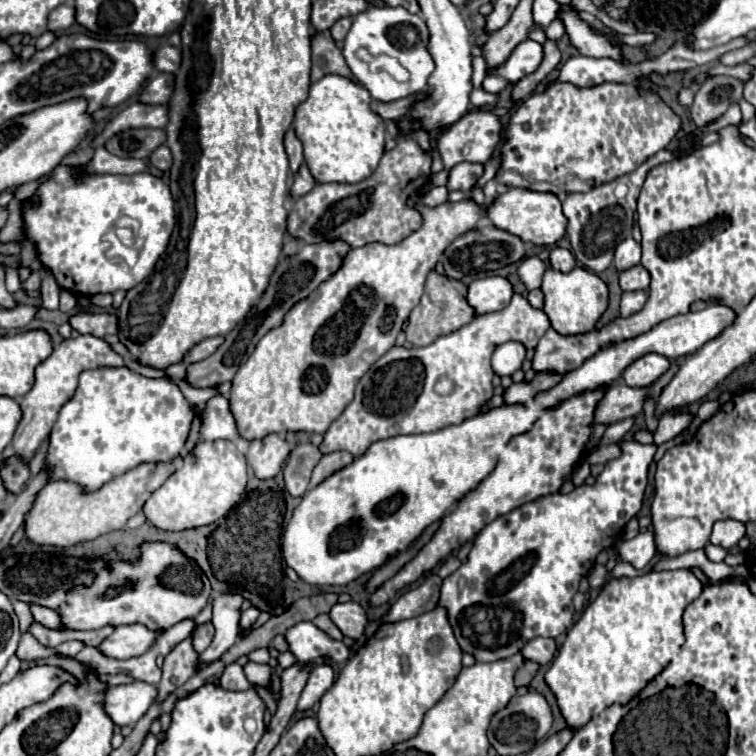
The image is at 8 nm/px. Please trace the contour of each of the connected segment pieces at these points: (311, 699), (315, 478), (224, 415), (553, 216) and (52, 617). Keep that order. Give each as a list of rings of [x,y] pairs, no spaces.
[[[322,663],[314,665],[314,667],[310,669],[308,681],[306,681],[304,689],[302,689],[302,695],[300,695],[300,699],[298,699],[298,707],[296,707],[296,709],[298,709],[298,711],[306,711],[306,709],[314,707],[314,705],[320,701],[320,697],[332,687],[332,683],[334,683],[332,677],[334,677],[332,667],[322,665]]]
[[[334,451],[334,453],[328,453],[324,455],[318,465],[314,467],[312,471],[312,479],[310,479],[310,487],[316,487],[318,483],[322,483],[326,477],[330,477],[332,473],[340,471],[342,467],[350,465],[354,461],[354,457],[348,453],[348,451]]]
[[[212,397],[204,403],[200,435],[204,441],[214,441],[214,439],[238,441],[240,439],[236,419],[230,411],[230,403],[226,397]]]
[[[510,187],[500,193],[488,209],[488,217],[498,229],[514,233],[522,237],[522,241],[530,241],[534,245],[552,247],[556,245],[566,233],[566,217],[562,213],[560,199],[554,193],[538,193],[524,187]]]
[[[30,605],[30,609],[32,609],[34,619],[36,619],[40,625],[44,625],[44,627],[48,627],[48,629],[54,629],[54,631],[64,631],[64,629],[66,629],[64,623],[62,623],[62,617],[60,617],[56,611],[52,611],[52,609],[42,609],[40,605]]]

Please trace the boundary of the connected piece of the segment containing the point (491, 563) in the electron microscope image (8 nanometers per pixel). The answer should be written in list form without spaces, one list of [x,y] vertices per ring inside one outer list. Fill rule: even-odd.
[[[626,441],[622,443],[622,455],[618,459],[612,459],[604,465],[604,471],[596,477],[596,483],[594,485],[580,485],[576,487],[572,493],[568,495],[562,495],[562,493],[552,493],[552,495],[546,495],[546,497],[540,497],[536,501],[530,501],[530,503],[524,503],[520,507],[516,507],[514,511],[494,519],[492,523],[488,523],[474,539],[474,547],[470,549],[470,555],[468,555],[468,561],[462,563],[450,577],[446,577],[442,581],[442,587],[440,587],[440,597],[438,597],[438,607],[444,607],[448,611],[448,621],[454,629],[454,637],[460,645],[460,649],[464,653],[470,653],[474,655],[476,661],[498,661],[498,659],[506,659],[514,653],[518,653],[530,639],[534,637],[558,637],[560,633],[564,633],[570,625],[572,625],[572,615],[574,615],[574,607],[572,607],[572,597],[576,595],[578,591],[578,585],[580,585],[580,579],[582,575],[588,575],[588,571],[592,569],[594,561],[596,561],[596,555],[602,551],[602,549],[610,549],[620,537],[622,537],[622,529],[624,525],[640,511],[642,507],[642,497],[644,497],[644,489],[646,489],[646,481],[648,481],[648,467],[652,463],[652,457],[656,453],[656,445],[642,445],[638,441]]]

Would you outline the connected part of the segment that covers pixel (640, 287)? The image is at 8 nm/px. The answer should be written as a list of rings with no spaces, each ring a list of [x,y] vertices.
[[[636,265],[634,269],[626,269],[626,273],[620,273],[620,287],[622,291],[646,291],[650,289],[650,273]]]

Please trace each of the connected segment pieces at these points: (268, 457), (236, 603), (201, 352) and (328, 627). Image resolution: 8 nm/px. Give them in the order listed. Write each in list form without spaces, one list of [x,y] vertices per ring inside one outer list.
[[[276,433],[250,441],[246,451],[246,459],[258,479],[274,477],[282,469],[288,455],[290,455],[290,445],[286,443],[284,437]]]
[[[238,595],[214,597],[212,625],[216,627],[216,635],[214,635],[212,645],[204,653],[200,653],[198,663],[212,663],[212,661],[220,659],[220,655],[238,641],[240,605],[242,605],[242,597],[238,597]]]
[[[210,337],[210,339],[206,339],[206,341],[200,341],[200,343],[184,357],[184,365],[190,363],[190,361],[194,363],[194,361],[202,361],[202,359],[210,357],[210,353],[214,353],[222,343],[224,343],[224,337]]]
[[[318,615],[318,617],[314,619],[314,625],[318,625],[322,631],[326,631],[332,639],[338,639],[338,641],[344,639],[344,635],[340,633],[340,629],[332,623],[332,619],[330,619],[328,615]]]

